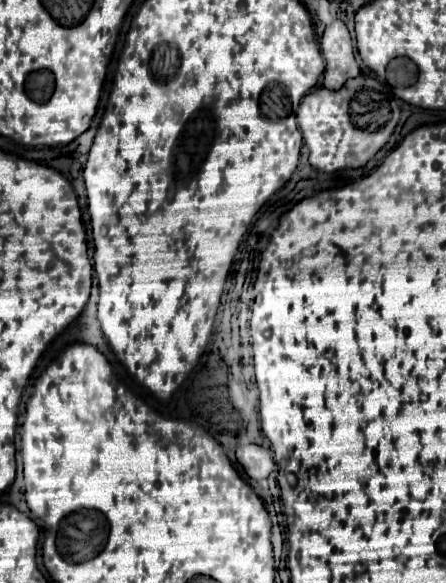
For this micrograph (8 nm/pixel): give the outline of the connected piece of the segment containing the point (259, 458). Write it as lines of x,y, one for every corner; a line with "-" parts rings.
255,443
239,447
237,461
243,465
245,473
255,481
269,477
269,473
275,471
275,461
273,461
271,451
261,447
261,445
255,445

